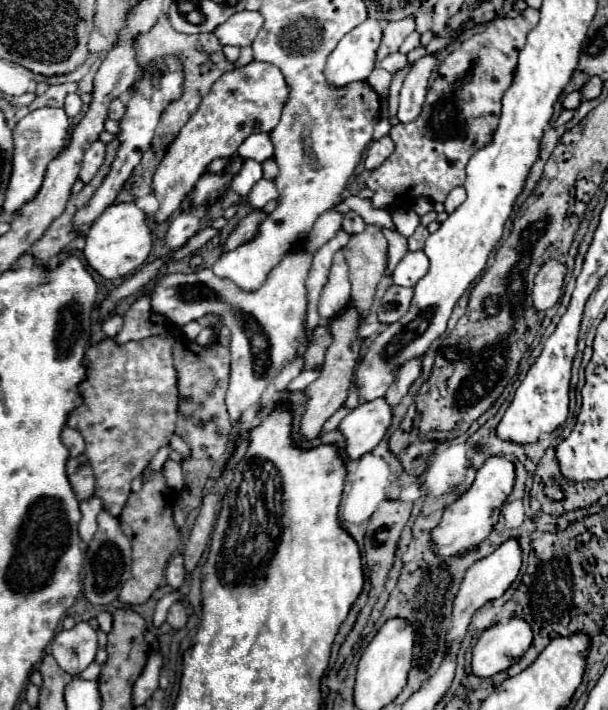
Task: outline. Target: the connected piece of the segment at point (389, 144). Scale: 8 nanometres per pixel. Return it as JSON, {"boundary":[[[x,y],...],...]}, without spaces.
{"boundary":[[[383,136],[381,140],[375,140],[371,144],[371,148],[367,150],[367,158],[365,158],[365,168],[367,170],[375,170],[379,168],[393,152],[393,140],[389,136]]]}

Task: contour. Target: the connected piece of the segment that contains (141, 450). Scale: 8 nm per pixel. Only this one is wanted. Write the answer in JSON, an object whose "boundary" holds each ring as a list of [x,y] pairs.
{"boundary":[[[153,336],[127,344],[103,338],[85,352],[89,374],[79,386],[83,404],[69,414],[67,426],[79,430],[85,438],[85,456],[97,480],[95,496],[111,516],[121,514],[131,494],[131,482],[143,474],[155,452],[169,444],[175,432],[179,392],[171,346],[171,336]]]}

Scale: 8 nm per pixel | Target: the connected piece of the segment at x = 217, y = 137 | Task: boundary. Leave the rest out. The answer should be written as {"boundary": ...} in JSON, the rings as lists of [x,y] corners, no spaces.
{"boundary":[[[251,62],[247,66],[225,72],[203,98],[197,114],[183,126],[181,134],[169,146],[163,162],[153,176],[153,192],[161,202],[159,212],[151,218],[155,222],[167,220],[181,204],[181,200],[195,188],[199,176],[207,166],[223,156],[231,158],[237,154],[243,140],[257,132],[271,132],[281,118],[281,112],[289,98],[289,84],[281,76],[281,70],[273,64]]]}

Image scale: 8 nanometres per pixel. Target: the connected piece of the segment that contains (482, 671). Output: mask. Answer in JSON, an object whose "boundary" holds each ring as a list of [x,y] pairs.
{"boundary":[[[511,618],[487,628],[475,648],[471,670],[479,678],[489,678],[515,664],[533,644],[533,628],[523,618]]]}

